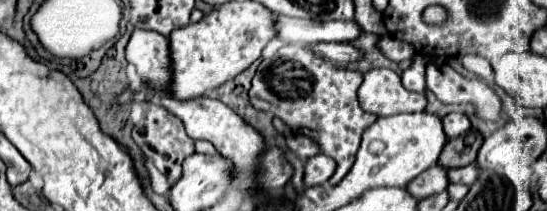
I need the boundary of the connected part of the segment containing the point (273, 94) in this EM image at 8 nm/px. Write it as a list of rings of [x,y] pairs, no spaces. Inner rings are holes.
[[[283,45],[271,59],[263,59],[259,63],[257,73],[253,77],[253,87],[249,91],[249,99],[255,109],[267,111],[267,113],[279,117],[291,131],[317,141],[321,153],[333,157],[337,163],[337,169],[329,179],[331,185],[337,185],[341,181],[341,177],[345,177],[355,163],[355,153],[359,149],[363,131],[379,119],[377,115],[365,113],[359,107],[357,89],[361,83],[363,83],[363,75],[359,71],[335,67],[329,61],[325,61],[321,55],[317,55],[313,49],[307,49],[305,45]]]

